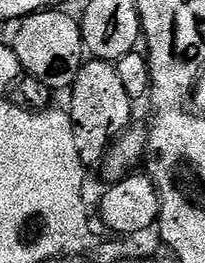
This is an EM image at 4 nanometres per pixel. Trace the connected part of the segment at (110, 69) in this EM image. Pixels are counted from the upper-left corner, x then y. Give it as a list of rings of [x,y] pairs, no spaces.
[[[99,60],[85,61],[78,72],[78,80],[70,88],[72,94],[72,110],[70,117],[74,128],[74,140],[78,148],[78,156],[85,167],[99,167],[108,156],[112,143],[133,125],[132,110],[134,104],[118,76],[115,65]]]

